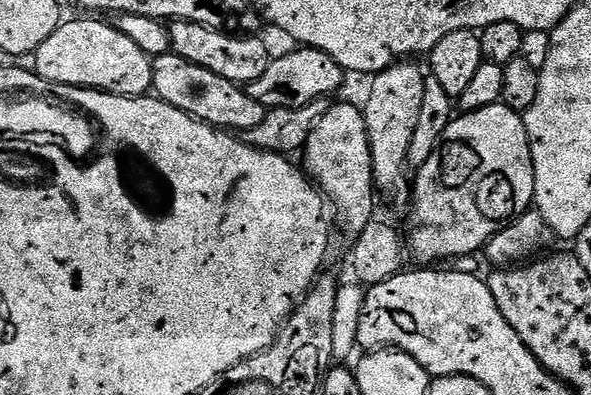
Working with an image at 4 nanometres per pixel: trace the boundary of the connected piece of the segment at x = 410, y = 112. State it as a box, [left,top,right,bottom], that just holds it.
[361,61,425,200]

